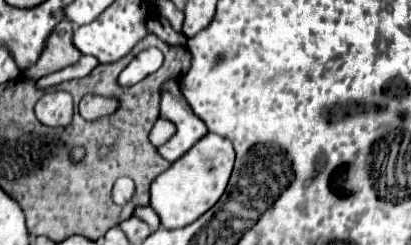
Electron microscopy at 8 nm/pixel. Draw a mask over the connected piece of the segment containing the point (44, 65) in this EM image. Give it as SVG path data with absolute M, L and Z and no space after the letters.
M60 21L50 37L46 39L46 45L42 49L42 55L36 65L30 65L30 69L22 71L22 77L26 79L40 79L50 73L56 73L68 65L74 65L82 53L72 45L72 33L74 27L70 21Z

